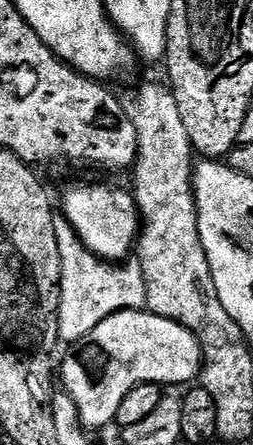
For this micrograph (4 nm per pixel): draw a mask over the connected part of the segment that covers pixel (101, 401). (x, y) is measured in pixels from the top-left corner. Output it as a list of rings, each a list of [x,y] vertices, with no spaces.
[[[126,309],[105,318],[88,335],[87,342],[77,355],[67,356],[61,365],[61,383],[64,393],[76,407],[79,422],[84,428],[112,424],[120,405],[129,391],[141,384],[160,387],[181,385],[189,379],[189,337],[190,330],[181,324],[161,317],[147,309]]]

